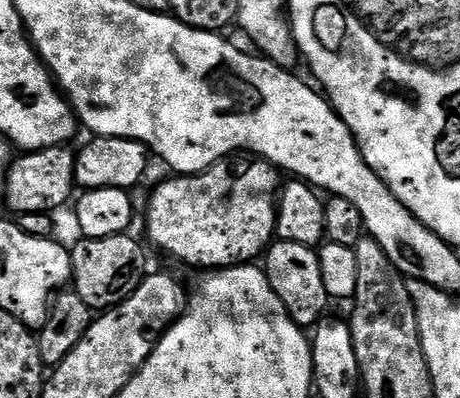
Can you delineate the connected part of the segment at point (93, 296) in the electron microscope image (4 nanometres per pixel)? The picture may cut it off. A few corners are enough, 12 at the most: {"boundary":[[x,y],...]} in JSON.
{"boundary":[[133,234],[79,238],[72,289],[91,312],[120,306],[148,274]]}

